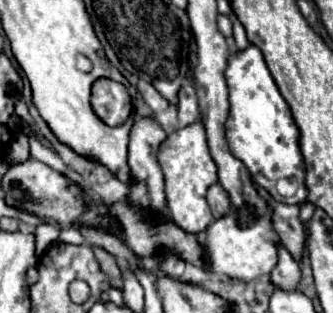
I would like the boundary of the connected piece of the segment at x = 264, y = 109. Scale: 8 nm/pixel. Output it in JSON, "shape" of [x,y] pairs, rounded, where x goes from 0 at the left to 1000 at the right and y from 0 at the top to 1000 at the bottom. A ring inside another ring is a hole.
{"shape":[[[748,144],[736,163],[700,163],[676,227],[688,272],[688,380],[676,393],[682,450],[694,489],[730,514],[748,540],[760,578],[790,597],[826,642],[862,655],[898,655],[922,636],[928,610],[916,597],[916,521],[898,482],[898,412],[880,387],[874,348],[844,310],[784,163],[766,144]],[[844,565],[886,565],[898,604],[880,629],[844,629],[826,604],[826,585]]]}

